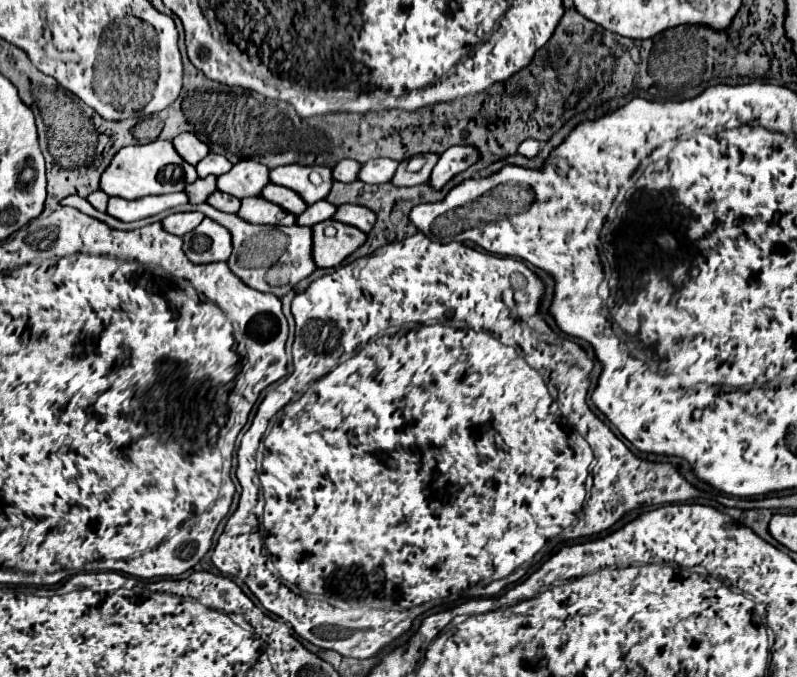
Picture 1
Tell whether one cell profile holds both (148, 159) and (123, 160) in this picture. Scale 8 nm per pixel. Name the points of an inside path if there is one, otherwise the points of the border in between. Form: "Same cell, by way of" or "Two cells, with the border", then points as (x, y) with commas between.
Same cell, by way of (135, 159)

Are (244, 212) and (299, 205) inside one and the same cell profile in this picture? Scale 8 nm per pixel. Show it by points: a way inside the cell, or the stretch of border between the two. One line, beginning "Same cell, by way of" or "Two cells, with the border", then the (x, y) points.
Two cells, with the border (259, 196), (263, 197), (266, 201), (270, 201), (271, 204), (278, 205), (284, 211), (297, 216)

